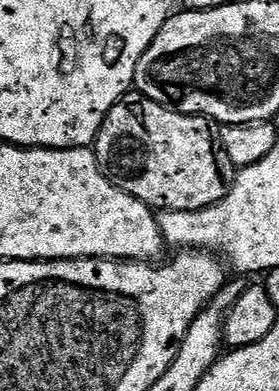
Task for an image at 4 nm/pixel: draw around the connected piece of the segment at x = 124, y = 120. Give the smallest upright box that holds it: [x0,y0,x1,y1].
[93,93,237,213]

